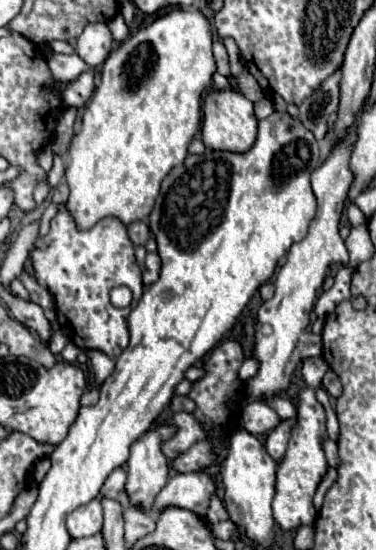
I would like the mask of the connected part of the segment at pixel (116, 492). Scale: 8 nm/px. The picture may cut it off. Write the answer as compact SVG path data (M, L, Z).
M116 468L116 470L108 476L108 480L104 482L104 486L102 486L102 490L100 490L100 496L102 496L102 498L114 498L114 500L120 502L122 506L130 508L128 496L126 496L126 492L124 492L124 482L126 482L126 472L124 472L122 468Z

